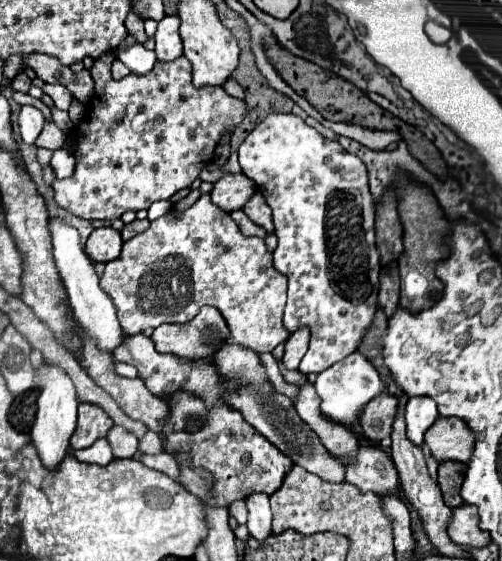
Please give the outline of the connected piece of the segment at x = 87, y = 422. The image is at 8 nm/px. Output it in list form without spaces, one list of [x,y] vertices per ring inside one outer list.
[[[79,403],[79,419],[77,419],[77,429],[71,435],[71,449],[83,449],[95,443],[97,439],[105,437],[109,429],[113,427],[111,417],[103,413],[97,405],[89,403]]]

